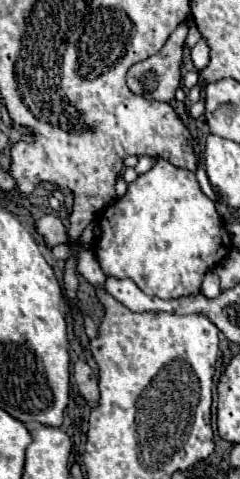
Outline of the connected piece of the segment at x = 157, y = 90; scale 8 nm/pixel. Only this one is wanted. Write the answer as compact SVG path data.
M188 21L178 25L178 29L170 35L166 45L156 55L152 55L152 57L148 57L148 59L144 59L144 61L130 67L128 87L130 87L132 93L142 95L146 99L154 99L154 101L172 101L174 99L174 91L180 87L180 81L182 81L180 65L182 65L186 35L188 35Z

